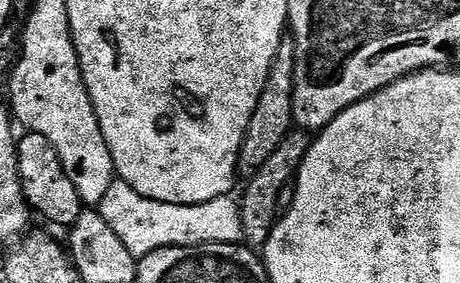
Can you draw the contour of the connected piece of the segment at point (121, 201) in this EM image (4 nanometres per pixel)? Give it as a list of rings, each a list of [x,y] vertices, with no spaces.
[[[115,179],[108,187],[104,199],[100,199],[96,212],[102,216],[104,223],[108,223],[108,227],[112,227],[112,231],[116,231],[117,237],[124,242],[124,247],[128,247],[134,257],[141,259],[164,247],[239,244],[243,240],[240,207],[238,201],[232,198],[227,195],[195,205],[160,203],[140,195],[127,181]]]

